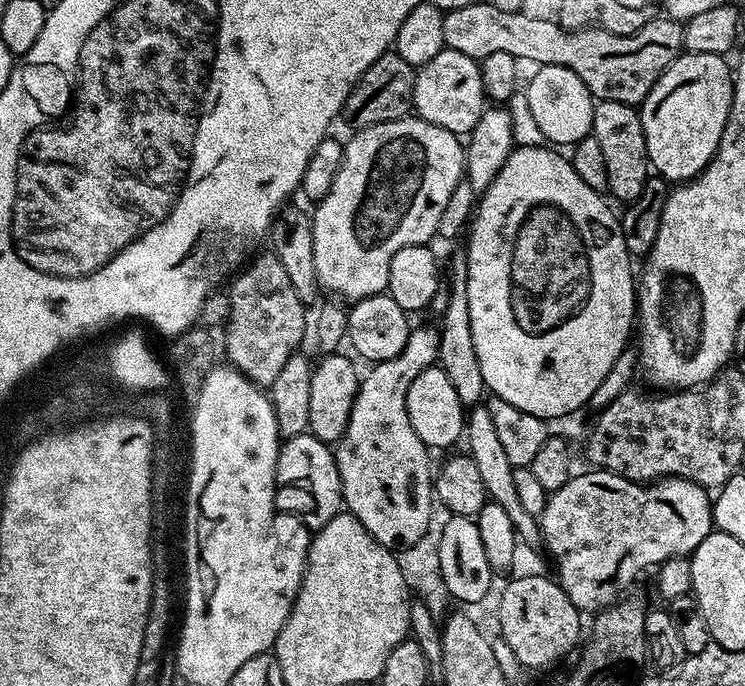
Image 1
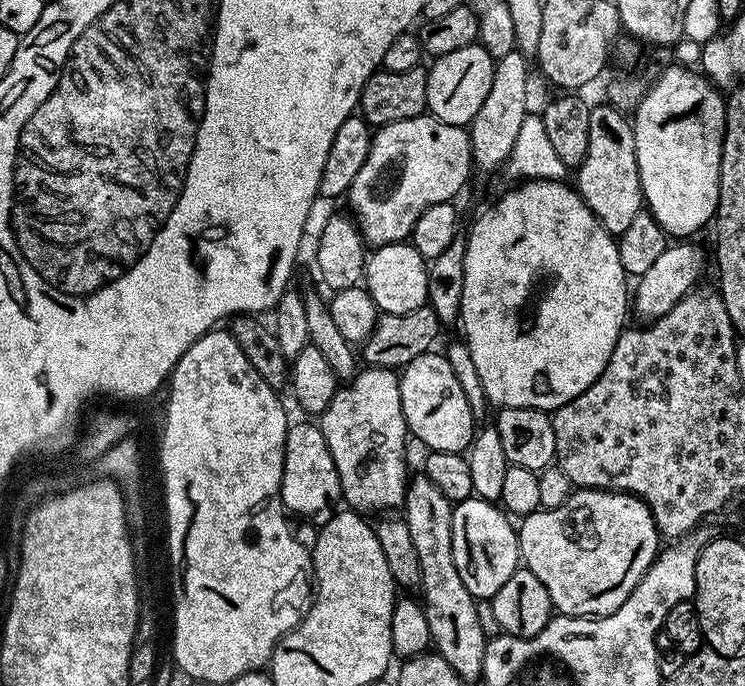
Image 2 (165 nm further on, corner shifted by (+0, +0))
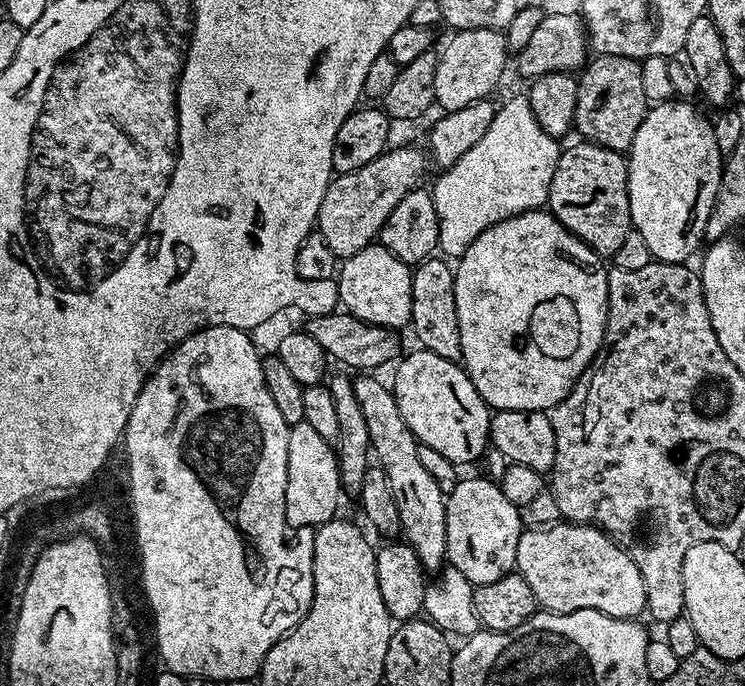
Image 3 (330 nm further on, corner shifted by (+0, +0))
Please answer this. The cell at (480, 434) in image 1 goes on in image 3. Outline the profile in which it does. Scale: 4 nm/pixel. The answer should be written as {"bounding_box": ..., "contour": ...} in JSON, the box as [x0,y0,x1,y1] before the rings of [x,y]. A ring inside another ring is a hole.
{"bounding_box":[410,258,464,362],"contour":[[[429,258],[415,265],[412,273],[412,323],[410,328],[411,331],[416,331],[421,349],[436,352],[447,360],[460,362],[463,361],[464,355],[462,354],[462,334],[458,330],[458,306],[454,302],[454,268],[447,259],[436,259]]]}

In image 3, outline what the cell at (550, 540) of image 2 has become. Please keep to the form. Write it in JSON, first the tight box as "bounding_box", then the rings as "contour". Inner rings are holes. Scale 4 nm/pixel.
{"bounding_box":[515,522,648,620],"contour":[[[561,522],[548,528],[521,531],[515,554],[517,573],[534,591],[541,609],[549,612],[598,610],[607,616],[631,620],[645,611],[648,599],[638,566],[594,524]]]}

